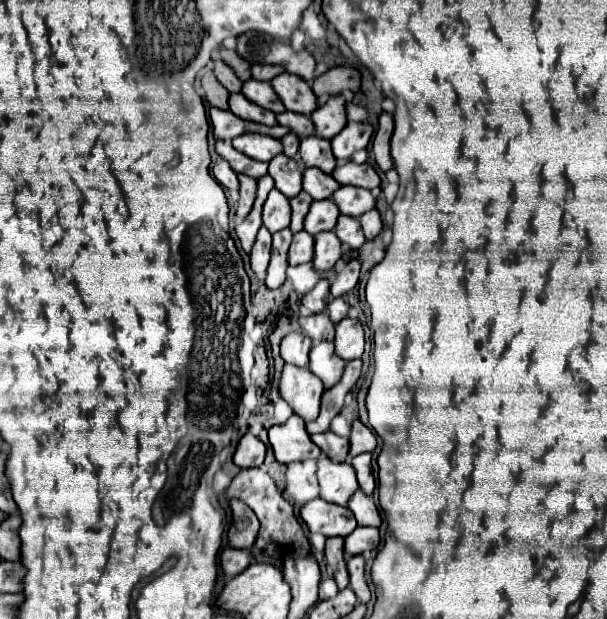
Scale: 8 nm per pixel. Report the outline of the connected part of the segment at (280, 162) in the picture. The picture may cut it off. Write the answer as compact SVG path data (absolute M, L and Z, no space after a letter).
M283 153L273 157L269 163L269 175L275 181L275 187L285 195L285 197L295 197L301 191L301 171L295 163L295 159L285 157Z

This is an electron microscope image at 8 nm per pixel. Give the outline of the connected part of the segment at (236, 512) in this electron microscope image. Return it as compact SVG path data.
M229 501L231 507L231 527L227 531L229 545L235 549L251 549L259 531L259 521L255 513L243 505L243 501Z

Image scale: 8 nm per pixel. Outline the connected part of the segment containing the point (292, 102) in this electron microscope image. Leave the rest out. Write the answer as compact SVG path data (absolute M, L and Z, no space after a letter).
M285 71L279 77L275 77L271 85L289 111L311 115L317 109L317 97L313 89L307 85L307 81L303 81L301 77Z

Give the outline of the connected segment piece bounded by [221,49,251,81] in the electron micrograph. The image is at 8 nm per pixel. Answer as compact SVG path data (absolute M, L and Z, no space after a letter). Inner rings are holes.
M221 49L221 57L223 57L223 61L237 73L237 77L239 77L241 81L249 81L249 79L251 79L251 65L249 65L245 59L241 59L241 57L237 55L237 51Z

